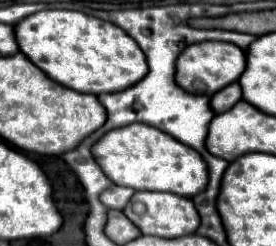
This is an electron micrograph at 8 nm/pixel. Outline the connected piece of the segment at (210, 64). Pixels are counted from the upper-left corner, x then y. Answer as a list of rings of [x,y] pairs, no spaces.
[[[199,42],[199,44],[187,46],[181,52],[181,56],[177,58],[175,80],[187,92],[213,96],[215,92],[219,92],[227,84],[237,82],[243,68],[245,68],[245,64],[247,64],[245,52],[239,46],[231,44],[231,42]]]

